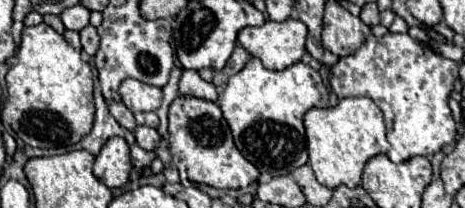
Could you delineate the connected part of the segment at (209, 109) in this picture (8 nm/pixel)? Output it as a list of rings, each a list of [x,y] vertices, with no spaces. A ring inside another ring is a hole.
[[[176,98],[170,104],[170,154],[172,162],[178,168],[184,168],[188,174],[188,180],[194,184],[208,184],[214,188],[230,188],[240,190],[250,186],[258,180],[260,172],[254,164],[244,160],[240,156],[240,150],[232,142],[232,134],[228,132],[228,124],[224,124],[220,106],[208,100],[196,100],[196,98]]]

